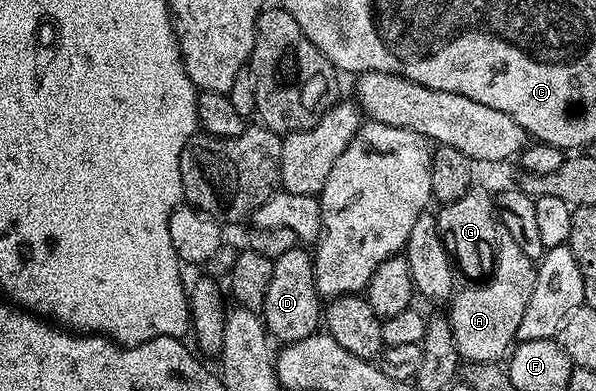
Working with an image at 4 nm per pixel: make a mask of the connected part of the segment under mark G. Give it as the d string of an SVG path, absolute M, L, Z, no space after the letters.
M479 183L472 184L461 199L443 205L438 210L439 234L451 254L458 272L467 279L486 279L495 271L495 246L499 243L501 226L497 220L492 190L482 189Z

